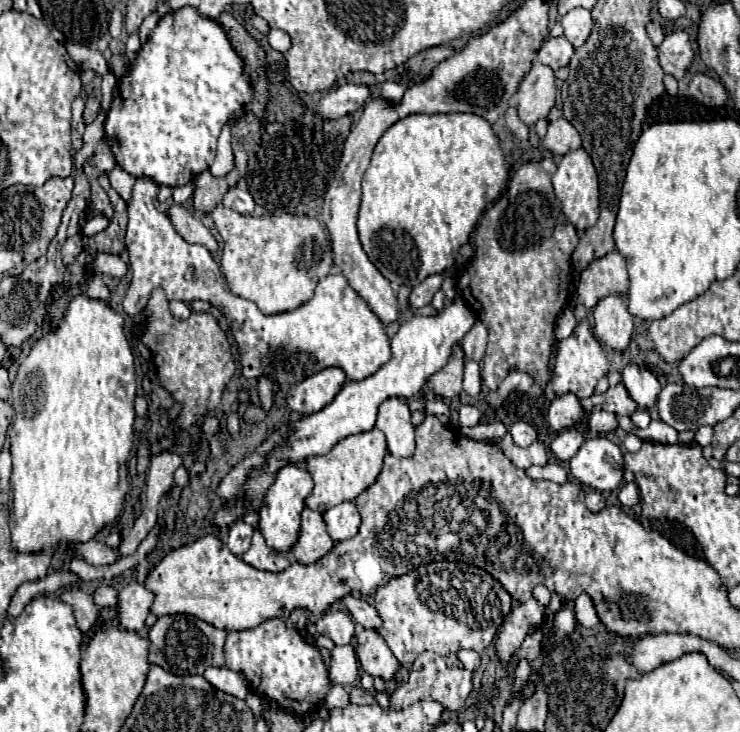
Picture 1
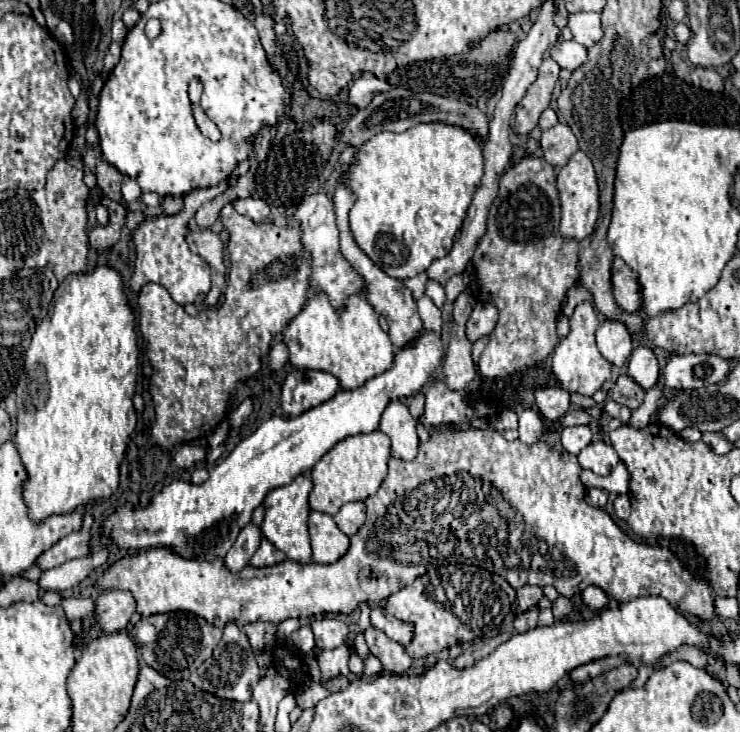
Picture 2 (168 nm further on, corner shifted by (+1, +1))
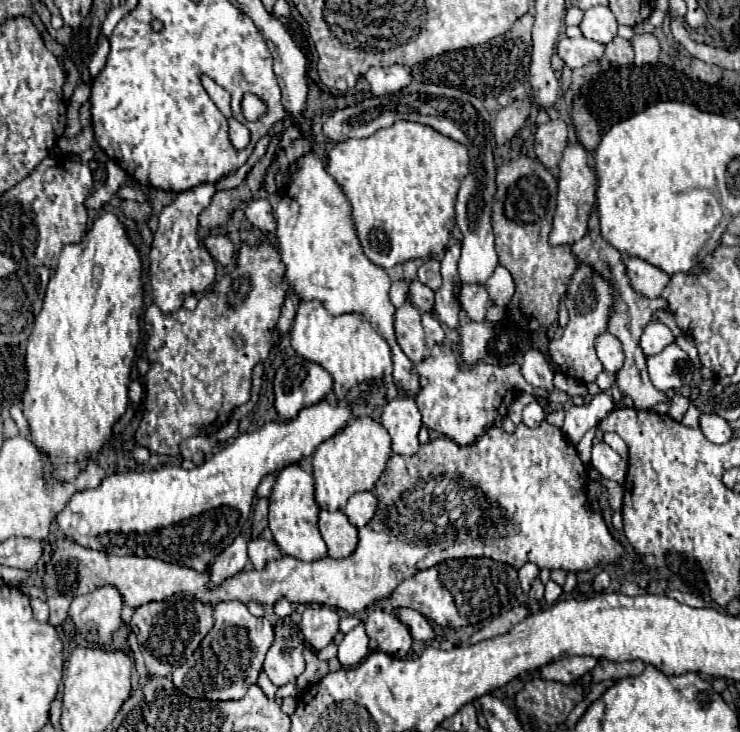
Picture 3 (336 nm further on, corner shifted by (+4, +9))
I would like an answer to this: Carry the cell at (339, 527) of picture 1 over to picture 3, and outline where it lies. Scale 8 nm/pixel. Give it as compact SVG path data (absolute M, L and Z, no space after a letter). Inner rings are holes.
M356 492L348 498L348 504L344 506L344 514L356 528L364 526L374 516L374 510L376 510L376 496L372 492Z

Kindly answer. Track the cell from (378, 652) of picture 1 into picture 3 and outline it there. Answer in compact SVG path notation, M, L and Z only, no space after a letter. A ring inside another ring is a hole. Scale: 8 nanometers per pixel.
M372 610L366 620L366 634L368 638L378 642L378 648L390 656L406 658L412 646L412 636L404 624L392 612Z

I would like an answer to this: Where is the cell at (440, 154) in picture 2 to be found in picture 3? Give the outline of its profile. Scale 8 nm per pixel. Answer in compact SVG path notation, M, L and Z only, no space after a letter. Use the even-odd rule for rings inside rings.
M398 120L368 138L350 138L328 152L328 174L340 184L352 204L352 222L364 254L382 268L392 268L416 258L440 258L456 226L454 206L460 182L470 172L468 148L436 132L432 126Z

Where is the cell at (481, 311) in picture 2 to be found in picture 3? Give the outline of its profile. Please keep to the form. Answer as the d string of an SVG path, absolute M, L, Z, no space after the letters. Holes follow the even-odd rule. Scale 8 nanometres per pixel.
M498 266L496 272L490 276L490 280L486 282L486 292L488 292L490 304L506 306L514 294L514 282L512 282L510 272L506 268Z

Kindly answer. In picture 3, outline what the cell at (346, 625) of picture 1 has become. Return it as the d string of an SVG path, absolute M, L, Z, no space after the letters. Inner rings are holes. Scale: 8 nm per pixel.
M308 606L302 612L300 630L302 630L306 642L310 642L314 650L322 650L324 646L328 646L334 640L336 632L338 632L338 622L340 622L340 616L332 608Z

